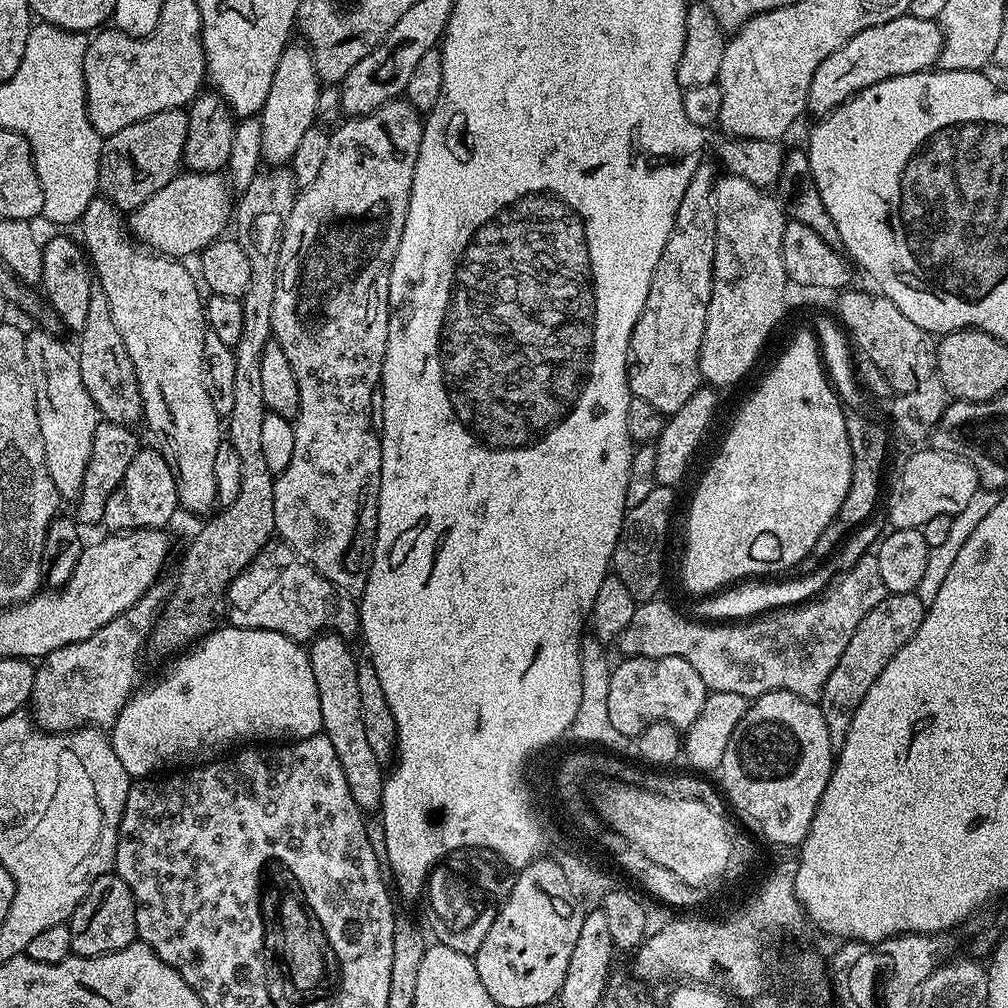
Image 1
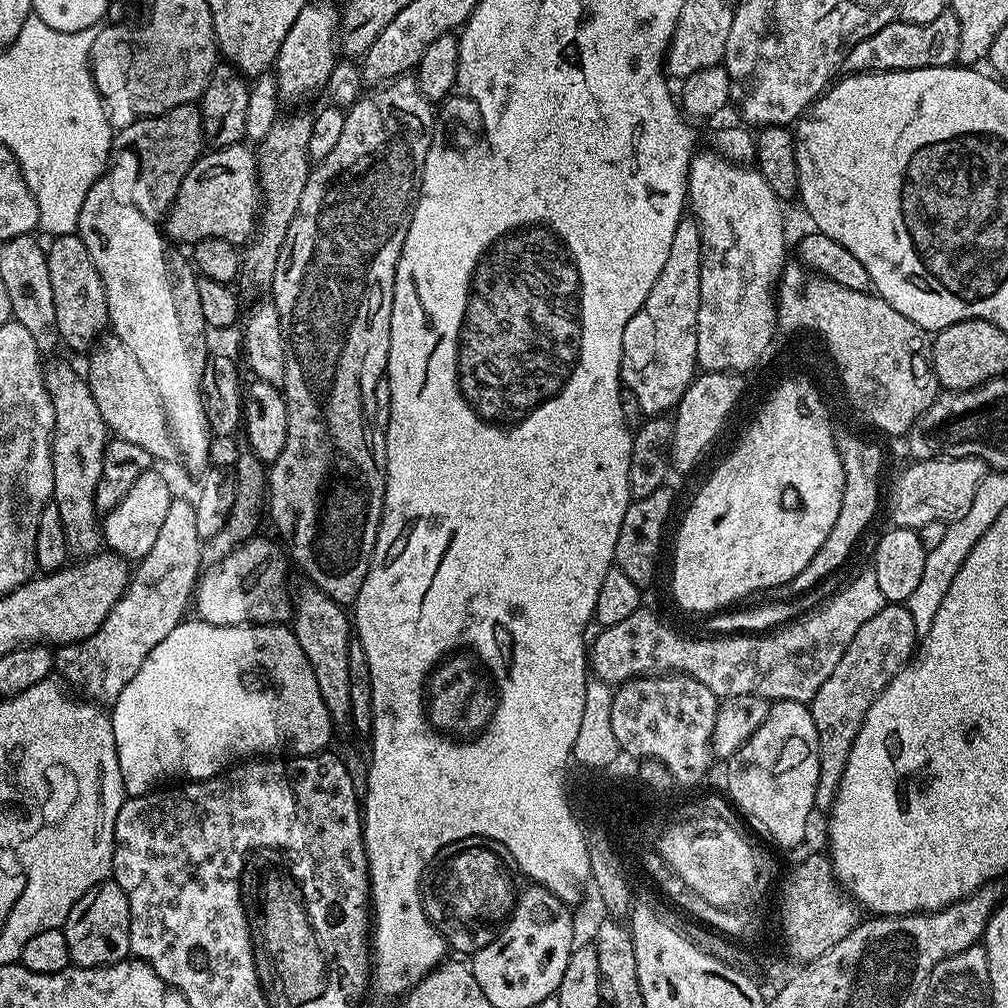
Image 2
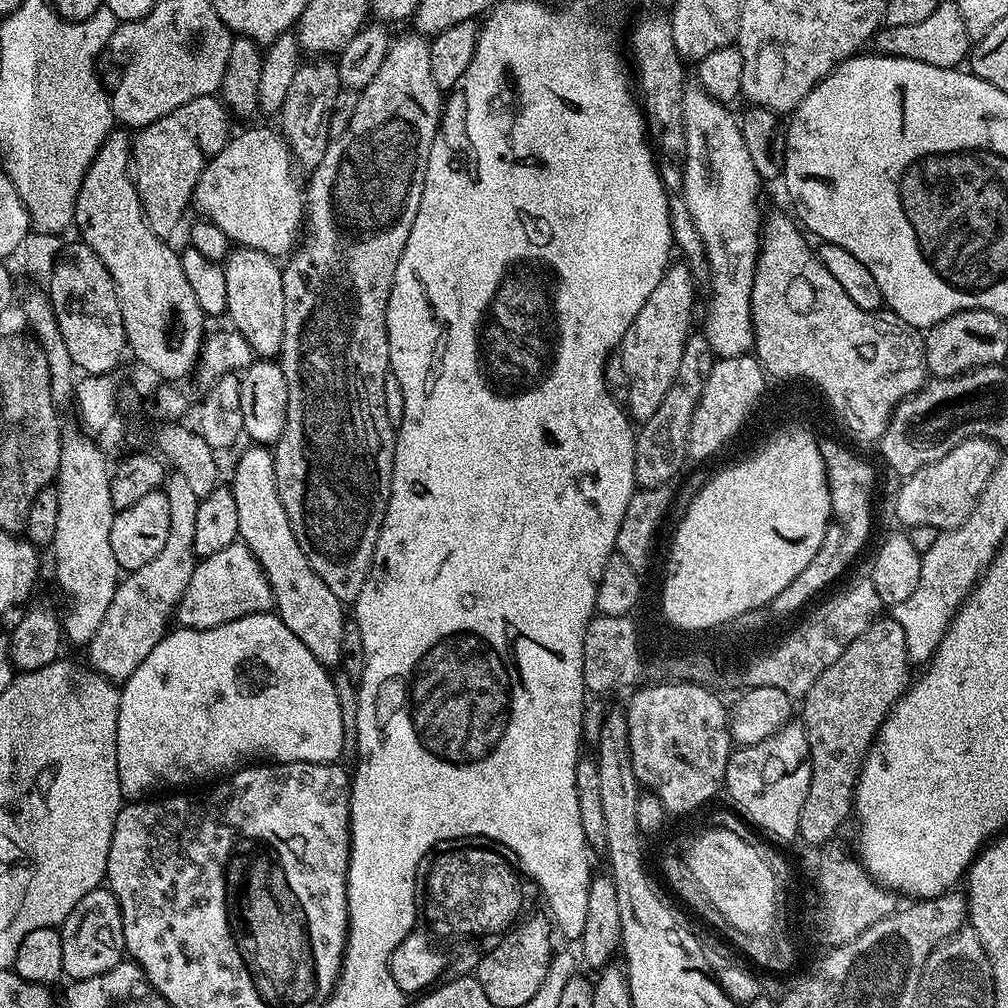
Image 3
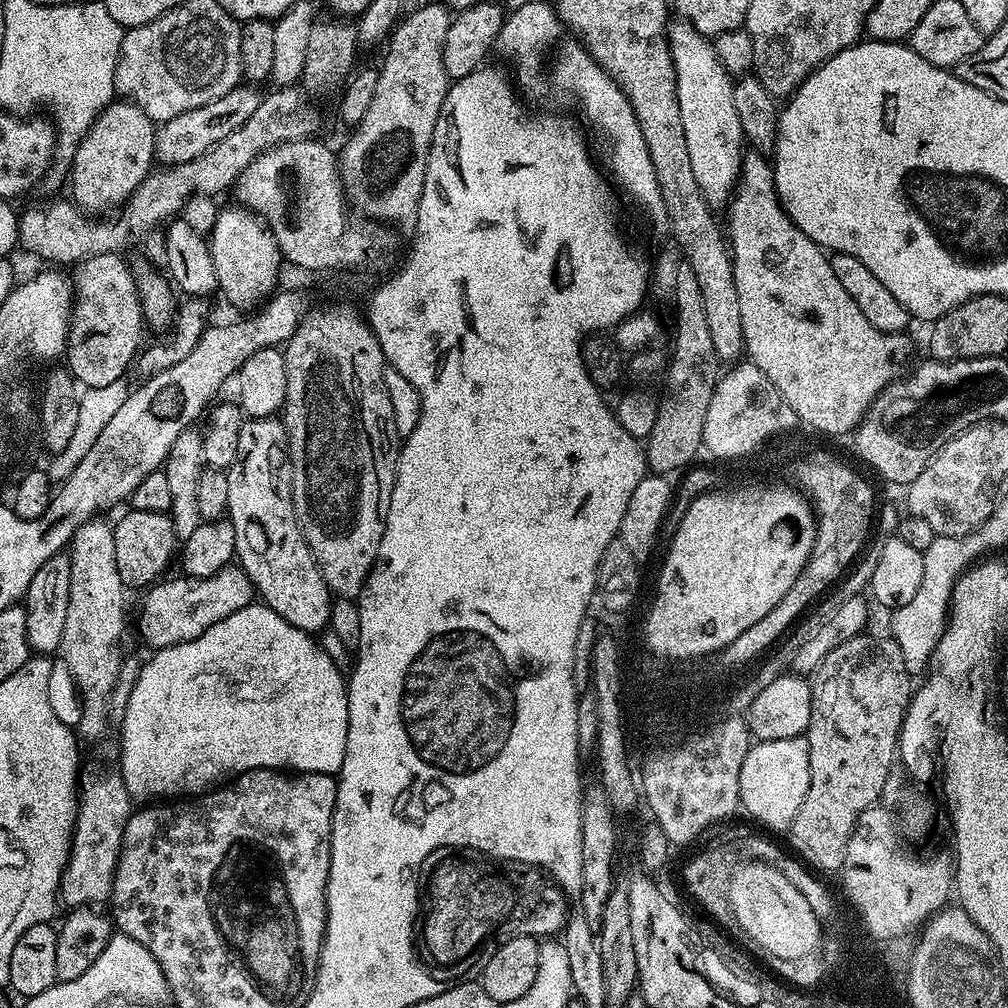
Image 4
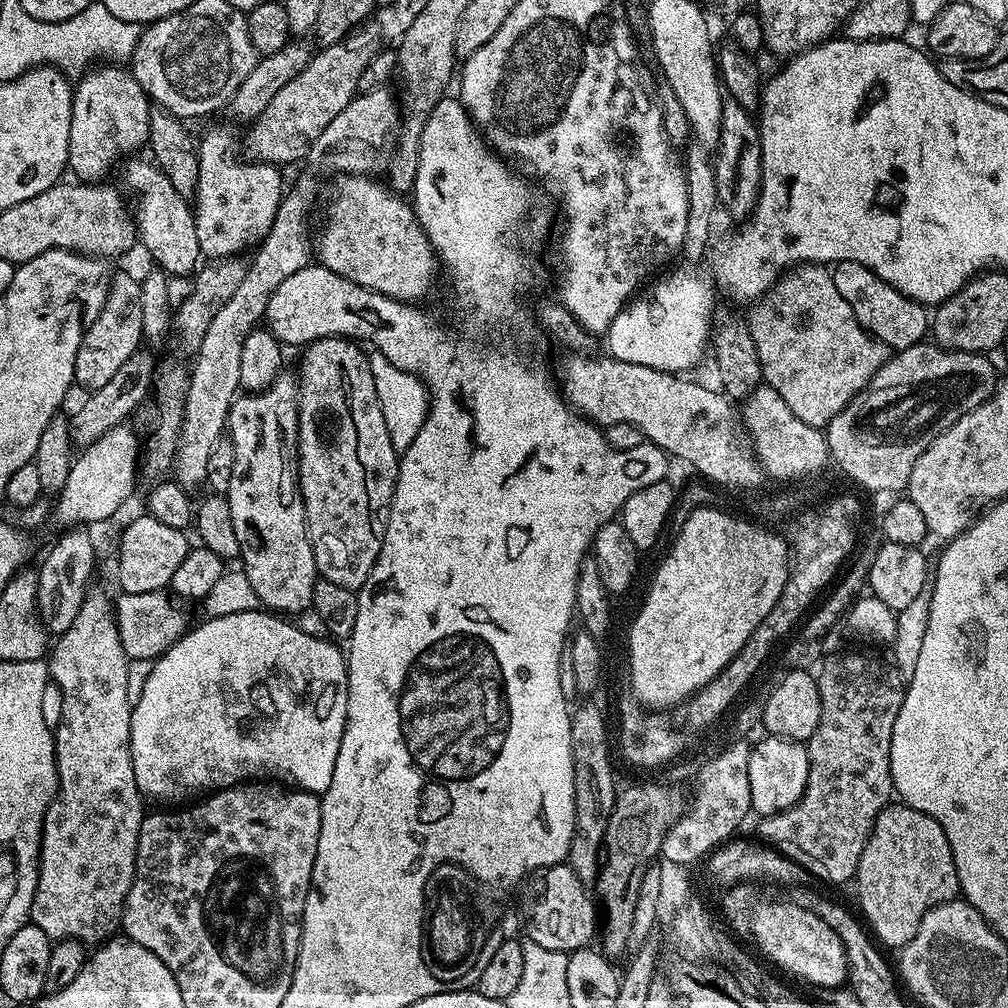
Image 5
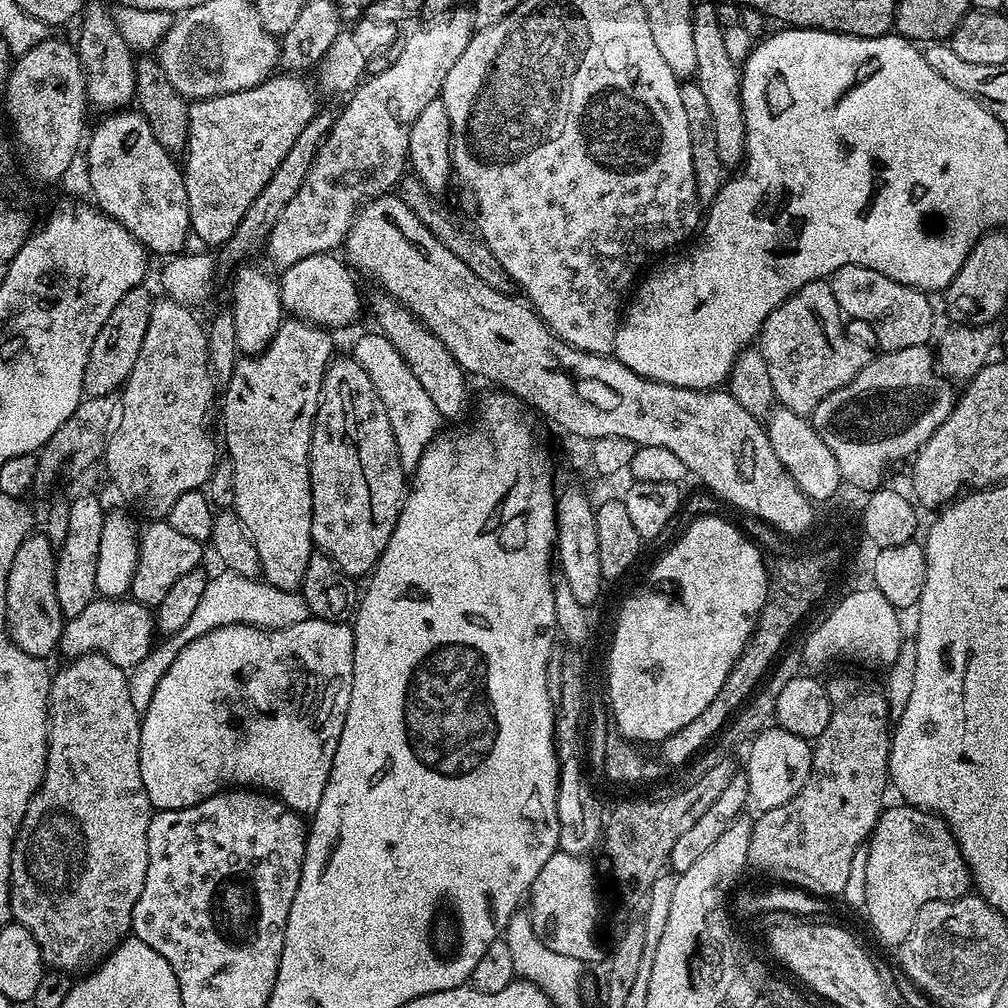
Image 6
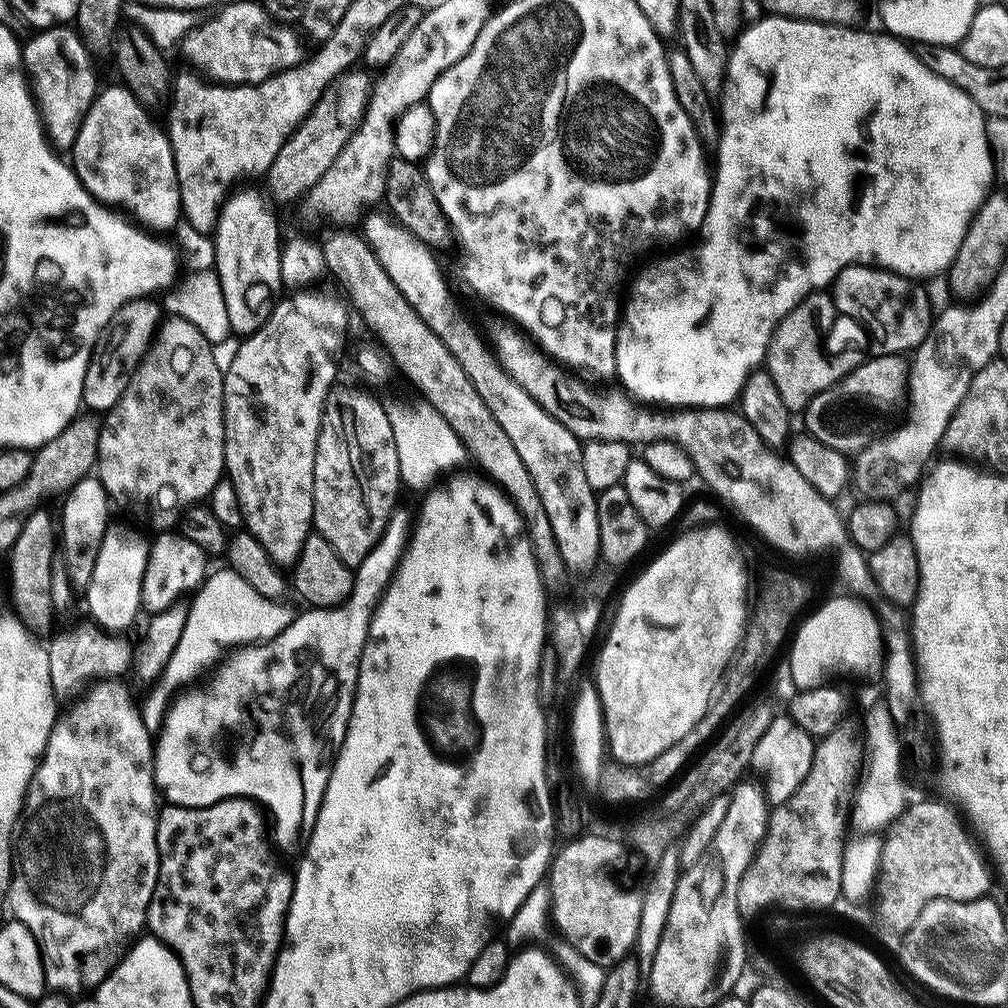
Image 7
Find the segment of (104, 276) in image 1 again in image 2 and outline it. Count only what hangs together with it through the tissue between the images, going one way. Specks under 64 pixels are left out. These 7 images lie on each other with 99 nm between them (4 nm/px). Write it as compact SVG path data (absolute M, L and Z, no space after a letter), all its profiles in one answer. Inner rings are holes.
M101 178L90 186L90 194L86 194L86 202L82 202L82 214L78 214L76 232L86 246L86 254L90 254L94 262L94 270L98 270L98 278L102 278L111 331L123 342L126 350L138 358L146 378L150 378L150 386L154 386L154 390L158 390L158 398L162 398L162 410L176 443L179 463L184 463L195 474L203 474L210 467L208 455L212 452L214 437L206 418L202 394L202 374L208 365L210 351L209 333L198 302L198 276L189 257L185 253L183 256L179 252L181 249L153 221L148 220L142 210L132 205L131 199L116 196L115 191L113 181L108 178Z

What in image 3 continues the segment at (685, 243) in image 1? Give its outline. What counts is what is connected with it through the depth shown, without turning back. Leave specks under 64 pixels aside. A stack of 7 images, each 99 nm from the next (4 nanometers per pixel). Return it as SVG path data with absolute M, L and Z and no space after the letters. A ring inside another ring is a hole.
M669 263L662 282L654 286L646 306L638 310L638 318L626 330L618 345L618 353L629 378L629 398L626 403L631 419L643 422L650 418L666 397L674 376L681 365L683 347L686 346L692 326L692 303L696 300L696 288L692 285L694 273L687 263Z

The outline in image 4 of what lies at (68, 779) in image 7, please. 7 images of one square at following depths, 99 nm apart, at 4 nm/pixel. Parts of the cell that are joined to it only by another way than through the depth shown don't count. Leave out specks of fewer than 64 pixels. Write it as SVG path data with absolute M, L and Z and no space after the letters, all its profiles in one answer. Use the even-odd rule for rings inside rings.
M93 518L79 528L72 536L70 545L70 606L66 608L66 627L62 630L62 642L58 649L58 656L64 659L64 664L68 667L68 672L72 675L74 683L80 687L80 704L84 707L84 717L80 720L80 728L78 727L78 736L81 741L96 740L104 732L109 720L108 703L110 702L110 694L114 690L114 686L118 682L118 674L122 663L122 655L120 656L120 635L124 632L124 592L126 593L126 585L122 582L122 574L118 574L118 558L114 558L114 534L112 533L113 525L103 524L103 519ZM92 768L83 773L78 784L78 803L76 805L76 825L72 827L72 848L68 851L68 865L60 879L59 899L68 903L69 909L85 906L100 906L111 897L114 874L118 866L120 848L124 844L126 822L134 811L134 797L126 790L124 780L119 771L103 772L100 768Z

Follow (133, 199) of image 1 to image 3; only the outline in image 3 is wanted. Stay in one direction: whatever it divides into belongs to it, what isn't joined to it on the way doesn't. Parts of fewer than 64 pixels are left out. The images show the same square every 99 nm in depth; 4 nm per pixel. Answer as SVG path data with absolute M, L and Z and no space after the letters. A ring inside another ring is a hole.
M213 94L194 98L170 114L150 122L131 137L132 180L144 211L144 221L155 236L171 237L184 211L192 204L192 191L207 164L230 139L229 113L223 100Z

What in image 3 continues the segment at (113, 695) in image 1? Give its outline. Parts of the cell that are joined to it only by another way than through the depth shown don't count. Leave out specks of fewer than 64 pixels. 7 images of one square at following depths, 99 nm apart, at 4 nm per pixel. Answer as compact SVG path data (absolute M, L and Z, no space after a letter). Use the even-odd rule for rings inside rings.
M173 471L167 477L162 490L166 494L166 502L170 506L170 530L166 537L166 546L146 566L127 573L116 585L114 598L110 602L110 610L106 610L106 618L102 618L102 626L94 634L94 638L86 645L87 663L91 671L105 676L113 682L123 682L146 662L146 654L158 646L158 642L169 631L168 616L175 613L178 602L190 582L190 574L194 574L198 558L194 554L194 521L198 515L200 498L186 483L182 474Z

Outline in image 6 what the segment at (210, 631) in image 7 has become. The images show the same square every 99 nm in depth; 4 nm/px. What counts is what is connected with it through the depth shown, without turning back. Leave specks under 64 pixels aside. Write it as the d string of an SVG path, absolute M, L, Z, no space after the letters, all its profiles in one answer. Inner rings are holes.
M220 570L217 576L209 579L206 590L198 602L198 610L190 614L190 622L182 626L175 636L169 636L163 642L157 643L147 654L142 662L138 662L128 672L128 689L130 690L130 702L138 706L146 706L158 682L170 670L174 658L190 642L202 638L215 628L230 626L231 624L248 624L251 628L289 628L298 626L298 622L306 622L312 616L310 606L306 606L306 598L300 592L286 592L278 590L259 579L251 580L242 574L234 574L227 570Z

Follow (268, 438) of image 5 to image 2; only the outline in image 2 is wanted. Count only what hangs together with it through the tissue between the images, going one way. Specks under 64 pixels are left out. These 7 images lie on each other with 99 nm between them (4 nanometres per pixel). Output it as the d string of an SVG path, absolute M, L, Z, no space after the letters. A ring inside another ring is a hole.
M307 586L294 596L294 611L290 621L292 633L298 638L298 646L302 646L302 654L306 654L306 662L310 662L310 670L314 670L314 678L318 682L318 690L322 693L322 702L326 702L326 710L330 714L333 725L347 725L352 711L350 710L350 642L354 639L354 628L342 605L331 600L321 588Z

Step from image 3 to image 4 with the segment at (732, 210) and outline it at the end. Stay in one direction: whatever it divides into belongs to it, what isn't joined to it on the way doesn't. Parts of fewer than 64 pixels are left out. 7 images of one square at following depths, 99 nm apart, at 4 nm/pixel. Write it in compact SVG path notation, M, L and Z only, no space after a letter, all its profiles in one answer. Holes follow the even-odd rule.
M676 18L669 23L668 45L674 58L678 110L682 110L682 127L686 134L686 146L690 150L690 163L694 166L694 179L698 181L709 205L727 205L736 180L740 177L740 163L744 161L746 151L742 122L738 122L738 109L734 106L733 77L729 76L722 62L718 62L712 40L701 34L689 20Z

